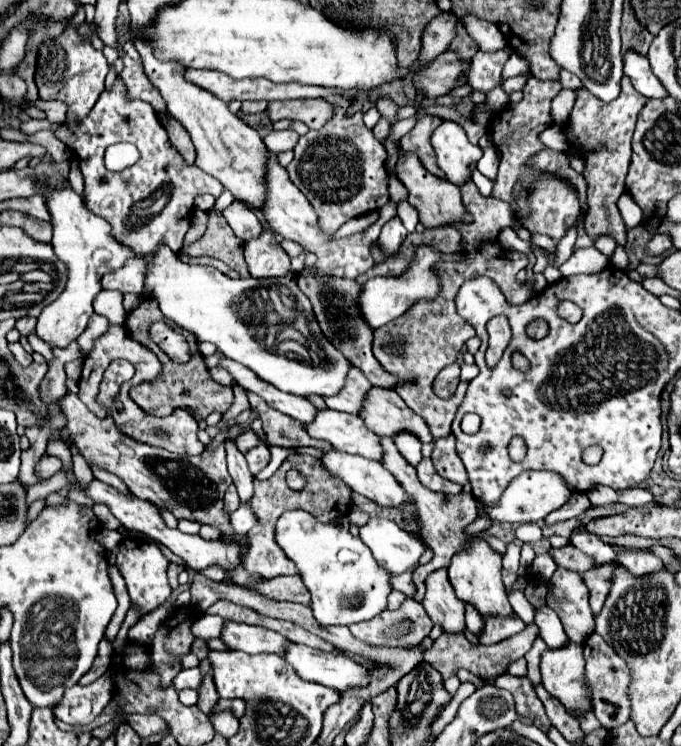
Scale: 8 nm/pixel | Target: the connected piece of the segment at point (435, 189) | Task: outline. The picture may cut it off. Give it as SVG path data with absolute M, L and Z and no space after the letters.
M403 155L397 161L397 177L399 181L409 189L409 203L417 209L419 213L419 223L427 229L435 227L449 227L457 225L459 221L469 223L471 215L467 215L467 209L461 201L461 191L457 185L449 185L449 181L443 181L431 173L427 173L421 165L421 161L415 155Z

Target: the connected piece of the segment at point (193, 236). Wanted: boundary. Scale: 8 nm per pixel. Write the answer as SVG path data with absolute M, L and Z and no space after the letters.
M195 211L191 217L191 229L185 235L185 247L191 245L193 241L197 241L197 237L203 237L207 229L207 213L205 211Z

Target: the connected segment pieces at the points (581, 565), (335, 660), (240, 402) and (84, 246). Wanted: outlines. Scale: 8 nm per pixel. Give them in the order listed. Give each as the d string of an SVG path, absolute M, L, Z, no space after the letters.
M567 545L567 547L561 547L561 549L549 549L549 553L553 555L553 559L555 559L555 563L557 563L559 567L565 567L565 569L569 569L569 571L581 573L581 571L593 569L593 565L595 565L593 557L581 553L581 551L575 549L573 545Z
M291 643L291 649L287 649L285 661L305 681L313 681L313 683L337 689L341 693L347 689L367 687L371 677L371 673L363 665L351 661L345 655L323 653L307 645Z
M233 385L233 393L235 393L235 401L233 401L233 405L229 407L229 411L225 413L225 417L221 419L221 423L219 423L219 425L223 425L223 423L225 423L225 421L229 421L229 419L235 419L235 417L239 415L239 411L249 409L247 391L243 391L243 387L241 387L241 385Z
M59 189L55 193L45 195L47 207L51 211L51 225L53 225L53 249L55 255L67 265L69 269L69 281L65 291L57 301L47 305L41 315L37 317L37 329L35 335L41 337L45 343L49 343L53 349L65 349L71 341L75 341L87 327L89 317L93 315L93 299L101 291L101 279L105 273L111 273L119 267L123 267L123 261L131 257L131 251L125 245L119 245L111 237L111 229L107 221L101 217L95 217L89 213L89 209L83 205L83 199L71 189Z

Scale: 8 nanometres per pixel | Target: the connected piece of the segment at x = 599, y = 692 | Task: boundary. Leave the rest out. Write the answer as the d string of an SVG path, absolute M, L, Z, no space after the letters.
M593 633L591 637L587 637L587 641L583 643L583 649L585 649L585 661L587 661L587 667L585 667L587 685L593 691L595 717L607 729L613 729L613 727L619 727L619 725L627 723L629 721L629 713L631 713L631 701L629 701L631 669L615 653L615 649L609 643L605 643L597 633Z

